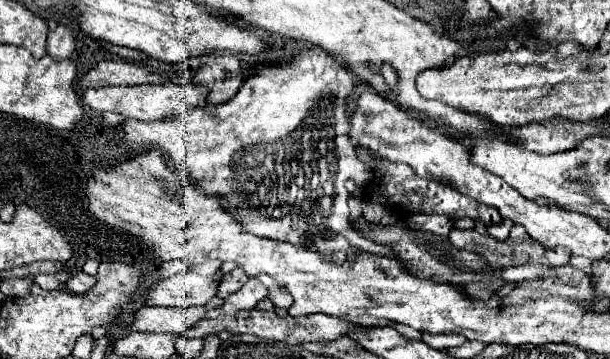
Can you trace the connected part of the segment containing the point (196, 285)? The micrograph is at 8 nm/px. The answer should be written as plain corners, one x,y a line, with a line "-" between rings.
184,271
170,279
158,281
144,297
144,303
186,309
192,305
206,305
212,297
216,297
216,289
218,281
214,277
206,279
192,271

